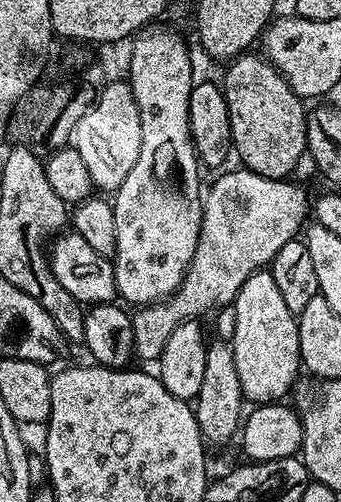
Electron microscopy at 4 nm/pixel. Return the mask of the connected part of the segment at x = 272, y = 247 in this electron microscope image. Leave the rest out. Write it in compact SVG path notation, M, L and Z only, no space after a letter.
M238 168L232 173L221 174L212 183L211 190L208 193L206 190L202 198L203 218L197 247L193 251L193 259L189 263L187 272L183 274L183 282L178 289L162 301L156 301L154 305L144 305L134 310L131 326L135 354L139 359L151 362L158 360L169 335L173 335L173 331L183 321L199 319L202 318L202 313L210 314L224 306L230 306L241 291L245 279L249 279L249 275L266 270L277 255L277 251L281 251L285 243L296 240L300 236L308 220L306 217L309 217L309 197L307 201L306 191L301 186L294 185L294 180L262 177L249 168Z

